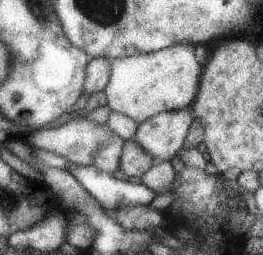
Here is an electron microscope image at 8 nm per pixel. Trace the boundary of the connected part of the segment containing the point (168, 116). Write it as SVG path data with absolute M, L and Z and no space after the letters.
M192 106L156 114L137 126L134 140L145 150L148 150L155 157L156 161L172 160L185 145L185 139L194 118Z

